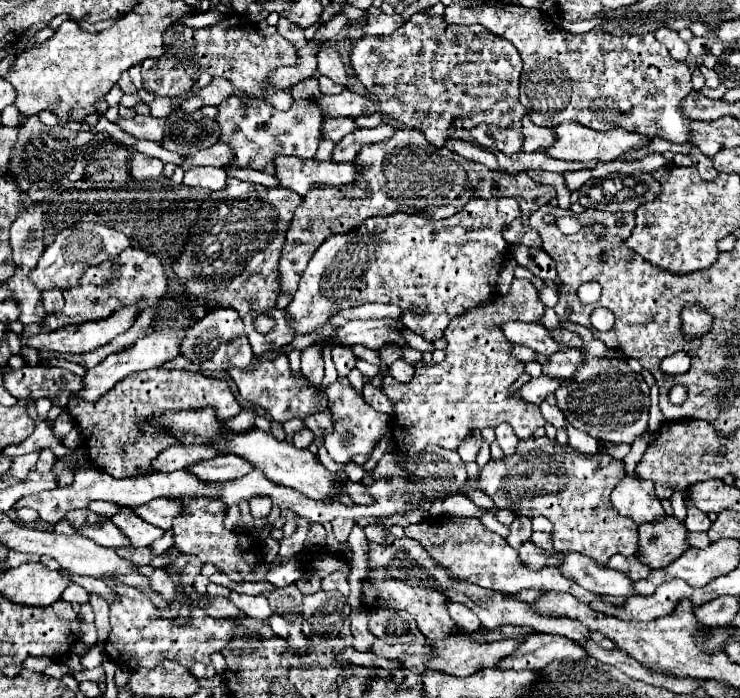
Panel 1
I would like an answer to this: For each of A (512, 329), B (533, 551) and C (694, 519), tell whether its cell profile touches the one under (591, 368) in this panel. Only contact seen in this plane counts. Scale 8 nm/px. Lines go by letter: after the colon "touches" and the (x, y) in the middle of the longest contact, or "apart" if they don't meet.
A: touches (556, 342)
B: apart
C: apart

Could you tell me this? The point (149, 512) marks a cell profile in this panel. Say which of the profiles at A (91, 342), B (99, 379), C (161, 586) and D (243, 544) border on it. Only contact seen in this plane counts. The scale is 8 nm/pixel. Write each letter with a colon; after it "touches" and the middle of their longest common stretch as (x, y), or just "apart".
A: apart
B: apart
C: apart
D: touches (178, 513)

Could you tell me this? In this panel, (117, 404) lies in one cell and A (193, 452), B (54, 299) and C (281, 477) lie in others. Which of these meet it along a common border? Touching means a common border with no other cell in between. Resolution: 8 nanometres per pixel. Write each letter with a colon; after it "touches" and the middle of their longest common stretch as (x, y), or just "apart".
A: touches (159, 453)
B: apart
C: touches (181, 409)

